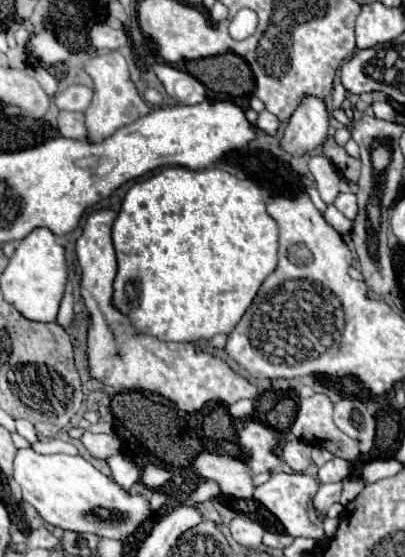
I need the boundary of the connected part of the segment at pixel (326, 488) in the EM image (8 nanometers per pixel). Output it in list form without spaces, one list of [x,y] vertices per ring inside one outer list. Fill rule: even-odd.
[[[340,482],[320,486],[320,490],[316,492],[316,496],[314,496],[314,500],[312,500],[312,504],[314,504],[314,508],[316,508],[320,520],[324,520],[326,510],[328,510],[334,502],[340,500],[340,490],[342,490],[342,484],[340,484]]]

